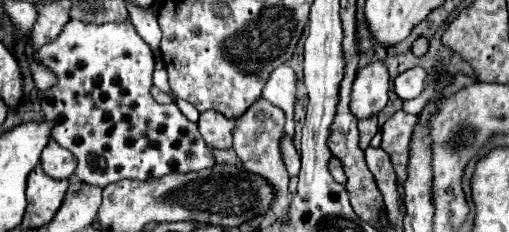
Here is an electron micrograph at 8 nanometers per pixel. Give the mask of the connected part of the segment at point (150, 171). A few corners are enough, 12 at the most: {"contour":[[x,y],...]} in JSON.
{"contour":[[72,19],[36,57],[52,137],[106,187],[214,167],[150,95],[132,21]]}

